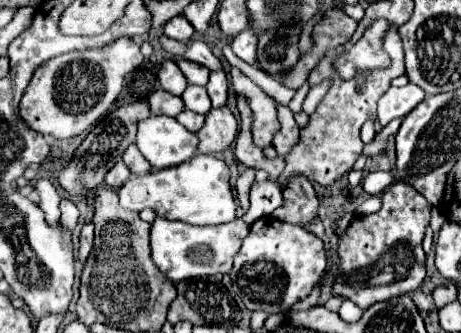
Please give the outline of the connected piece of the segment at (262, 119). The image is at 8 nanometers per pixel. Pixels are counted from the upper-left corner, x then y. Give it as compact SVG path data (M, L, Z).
M231 68L231 84L235 94L243 94L253 110L253 140L259 148L269 148L279 128L277 102L267 96L255 82L251 82L241 70Z

